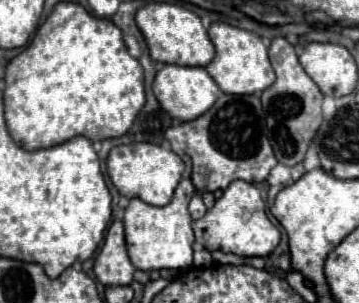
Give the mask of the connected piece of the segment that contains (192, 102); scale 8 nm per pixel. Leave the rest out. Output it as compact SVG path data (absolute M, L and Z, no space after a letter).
M164 65L156 79L154 79L154 95L160 101L162 109L170 113L170 117L178 119L178 121L192 121L200 115L204 115L216 101L216 97L220 97L220 87L216 85L216 81L208 75L208 71L204 67L182 67L182 65Z

